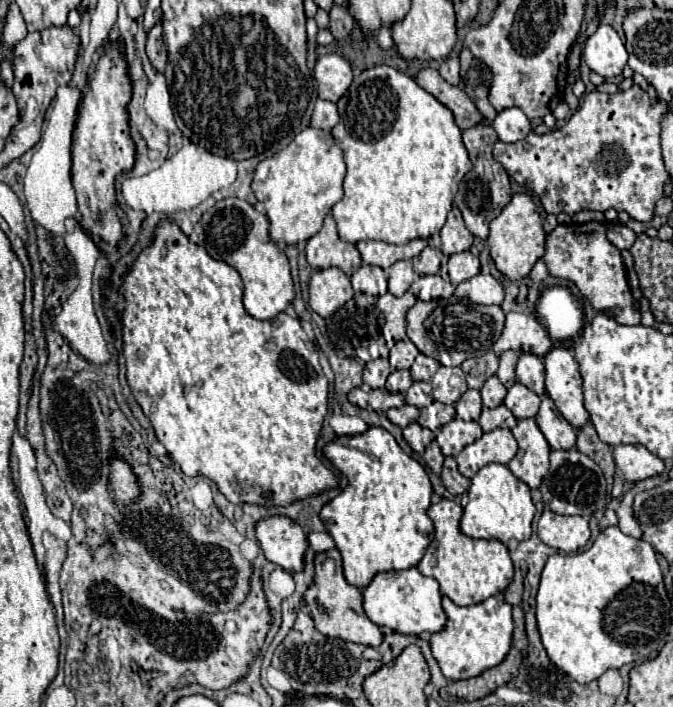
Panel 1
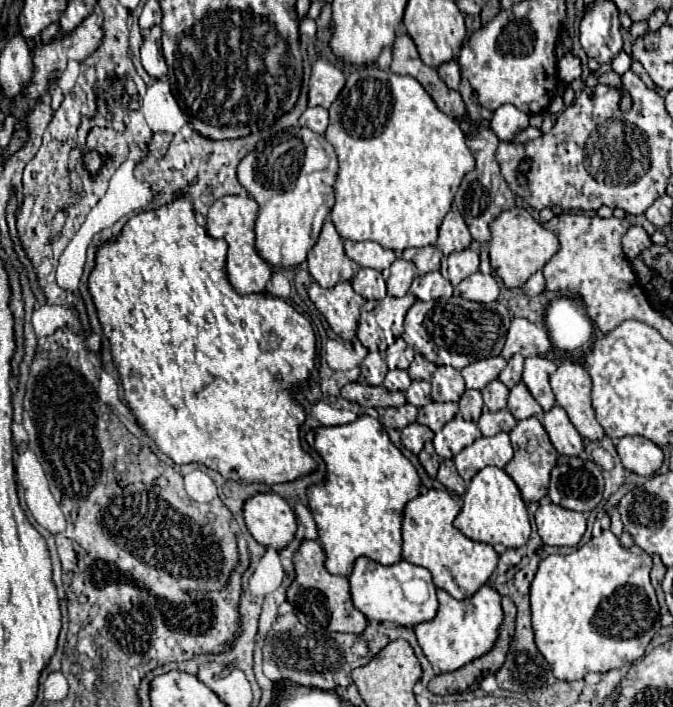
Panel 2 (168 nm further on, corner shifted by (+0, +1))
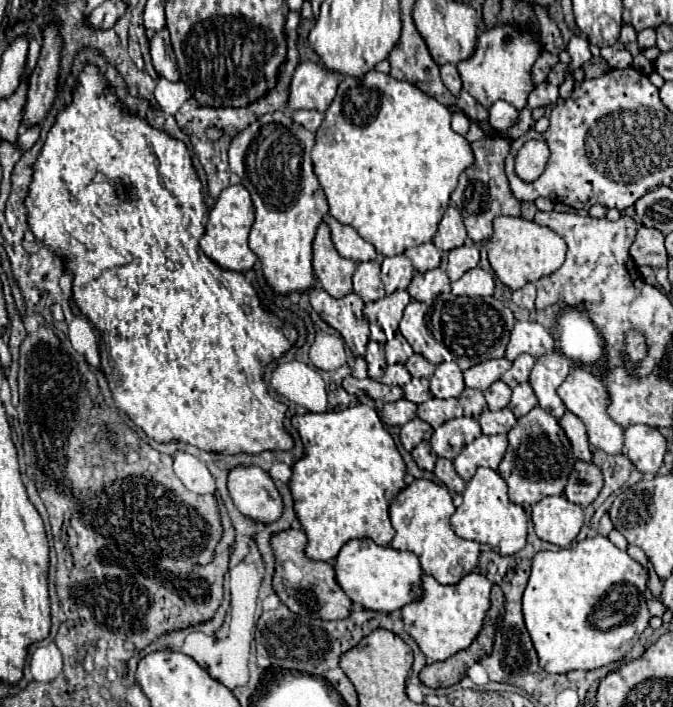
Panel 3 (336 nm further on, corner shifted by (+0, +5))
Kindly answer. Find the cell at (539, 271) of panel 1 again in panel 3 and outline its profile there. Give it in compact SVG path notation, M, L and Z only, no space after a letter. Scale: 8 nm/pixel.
M527 283L525 287L513 291L513 303L519 305L519 307L523 307L523 309L533 311L535 309L535 285Z

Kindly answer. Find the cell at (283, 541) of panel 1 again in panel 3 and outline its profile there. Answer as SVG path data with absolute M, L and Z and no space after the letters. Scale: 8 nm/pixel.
M235 465L227 477L227 489L235 507L245 517L269 523L281 517L283 501L267 471L255 465Z

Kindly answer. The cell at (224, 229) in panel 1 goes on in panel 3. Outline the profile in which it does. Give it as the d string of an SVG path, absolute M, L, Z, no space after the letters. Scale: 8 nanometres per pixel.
M231 185L223 189L219 199L215 201L215 207L209 213L209 221L199 245L205 251L205 255L217 261L217 265L221 265L223 269L233 269L233 271L243 273L251 269L257 261L257 255L247 245L247 237L249 237L253 221L255 221L255 207L247 189L243 185Z

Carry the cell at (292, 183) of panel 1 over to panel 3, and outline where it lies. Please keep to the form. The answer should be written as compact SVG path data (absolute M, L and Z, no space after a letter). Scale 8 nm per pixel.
M273 111L239 131L229 145L229 169L239 175L257 209L249 247L259 257L267 285L279 295L303 293L315 285L311 243L319 223L327 215L327 201L313 173L313 137L289 113Z

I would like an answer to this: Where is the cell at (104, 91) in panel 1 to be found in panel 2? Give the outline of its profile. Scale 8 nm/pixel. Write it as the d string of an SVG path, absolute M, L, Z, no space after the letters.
M83 151L83 167L89 171L89 175L91 177L95 177L99 171L101 171L101 167L105 165L105 155L101 155L99 151Z

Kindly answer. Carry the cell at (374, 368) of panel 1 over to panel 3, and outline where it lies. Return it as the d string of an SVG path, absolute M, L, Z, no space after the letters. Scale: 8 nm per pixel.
M369 341L367 343L367 369L369 369L369 377L371 379L381 379L387 363L385 363L384 346L377 341Z

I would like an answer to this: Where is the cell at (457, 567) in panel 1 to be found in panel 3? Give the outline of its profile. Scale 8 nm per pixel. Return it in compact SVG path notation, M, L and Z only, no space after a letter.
M415 479L413 483L405 485L389 507L389 517L397 531L391 541L391 547L419 555L423 573L435 577L443 585L453 585L461 577L471 573L477 567L481 553L477 541L457 537L455 531L451 529L449 525L451 507L455 505L451 501L447 487L427 479Z

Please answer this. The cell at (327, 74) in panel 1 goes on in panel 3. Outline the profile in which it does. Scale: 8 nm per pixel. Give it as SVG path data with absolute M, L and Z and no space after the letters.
M299 63L291 79L287 107L293 111L315 109L325 113L335 97L337 85L339 77L331 71L325 71L319 63Z

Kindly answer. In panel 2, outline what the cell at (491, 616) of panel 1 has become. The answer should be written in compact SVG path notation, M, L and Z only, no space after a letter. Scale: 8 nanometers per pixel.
M483 585L473 597L463 601L453 599L443 589L437 589L437 597L439 597L437 617L433 621L417 625L415 635L429 663L437 667L441 673L453 673L493 649L499 637L499 627L503 623L501 595L493 587Z

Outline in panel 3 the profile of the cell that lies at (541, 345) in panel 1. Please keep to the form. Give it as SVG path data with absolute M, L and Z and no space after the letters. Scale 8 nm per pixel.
M517 321L511 331L511 339L509 339L505 357L509 361L515 361L521 353L543 357L551 353L553 349L555 349L555 339L543 325L531 323L531 321Z

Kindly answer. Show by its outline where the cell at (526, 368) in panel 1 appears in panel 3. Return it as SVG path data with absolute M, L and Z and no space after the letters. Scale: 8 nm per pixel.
M553 351L553 353L539 357L531 371L529 383L539 399L539 405L541 405L541 409L551 413L555 419L563 417L563 413L565 413L565 405L563 405L561 397L557 395L557 387L565 381L571 367L573 367L573 363L565 355Z

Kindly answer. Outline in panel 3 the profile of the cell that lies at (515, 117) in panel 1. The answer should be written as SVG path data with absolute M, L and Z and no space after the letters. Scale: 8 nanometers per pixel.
M495 101L489 109L489 123L497 131L509 129L513 123L517 123L517 117L519 117L519 111L507 101Z

